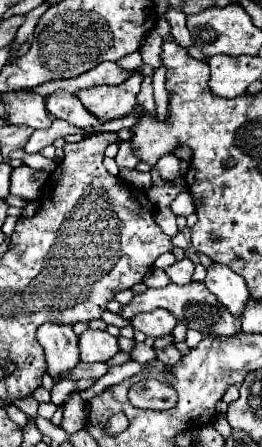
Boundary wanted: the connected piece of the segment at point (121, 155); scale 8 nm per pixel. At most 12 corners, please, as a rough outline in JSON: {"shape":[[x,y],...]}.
{"shape":[[130,141],[120,143],[116,155],[118,167],[134,169],[138,157],[134,155],[134,147]]}

